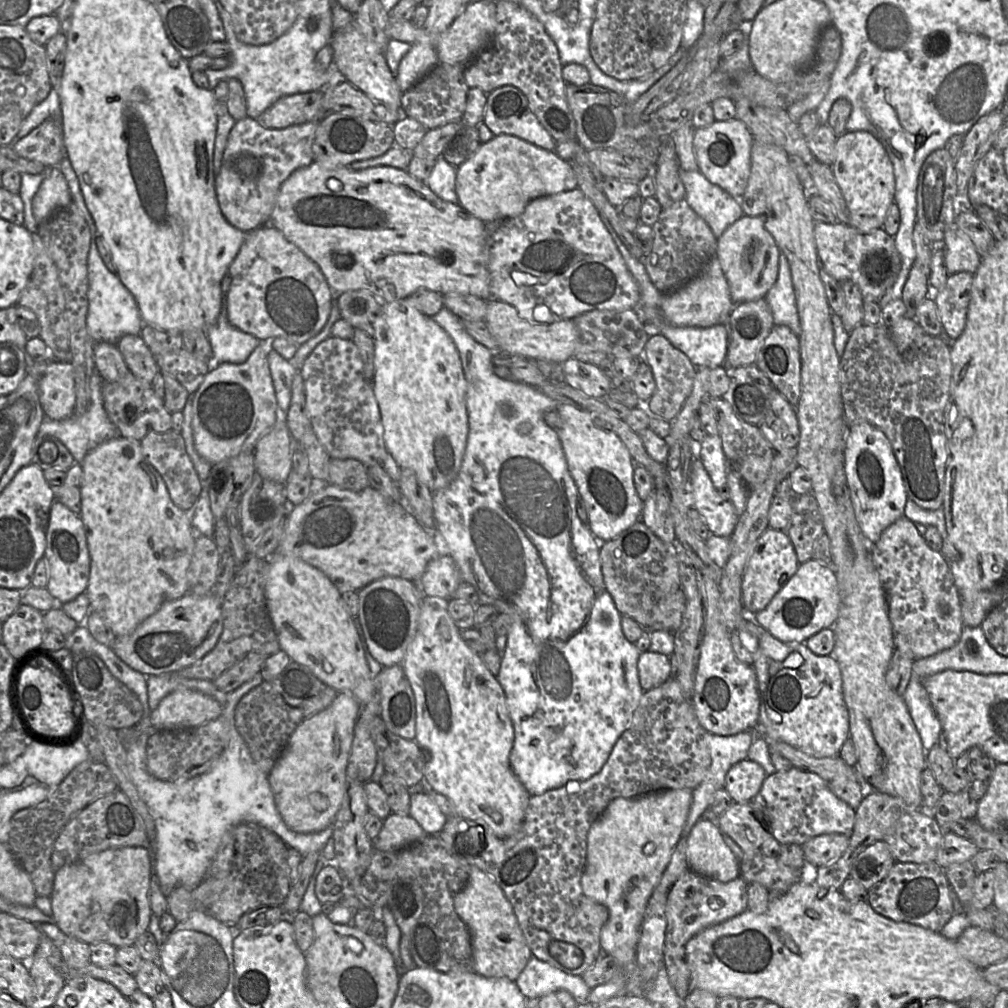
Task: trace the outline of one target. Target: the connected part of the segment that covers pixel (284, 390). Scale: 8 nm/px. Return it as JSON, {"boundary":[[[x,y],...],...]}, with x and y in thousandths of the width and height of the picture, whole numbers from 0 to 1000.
{"boundary":[[[268,340],[265,342],[265,354],[273,393],[279,413],[282,414],[288,403],[290,379],[296,366],[290,358],[283,356],[268,345]]]}

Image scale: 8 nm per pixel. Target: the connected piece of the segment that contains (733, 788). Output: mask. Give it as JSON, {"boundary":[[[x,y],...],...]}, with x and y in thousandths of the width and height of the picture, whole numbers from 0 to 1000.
{"boundary":[[[739,753],[722,765],[719,783],[729,797],[743,797],[755,784],[760,771],[761,768],[753,757]]]}

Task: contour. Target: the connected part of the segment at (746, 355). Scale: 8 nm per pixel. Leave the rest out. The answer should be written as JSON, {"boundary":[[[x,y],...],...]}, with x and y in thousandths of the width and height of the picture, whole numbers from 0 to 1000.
{"boundary":[[[759,296],[730,302],[723,321],[725,331],[718,364],[730,366],[749,361],[758,337],[769,322]]]}

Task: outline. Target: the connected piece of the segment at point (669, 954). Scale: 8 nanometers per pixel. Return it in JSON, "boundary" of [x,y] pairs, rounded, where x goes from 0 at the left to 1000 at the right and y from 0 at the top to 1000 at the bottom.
{"boundary":[[[682,862],[664,884],[660,907],[662,912],[659,957],[664,974],[676,992],[685,984],[686,964],[681,952],[682,935],[696,923],[731,909],[742,902],[741,879],[734,869],[720,876]]]}

